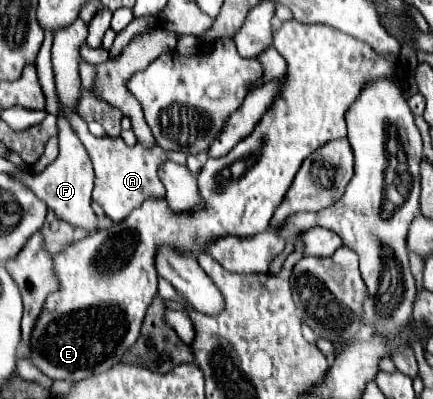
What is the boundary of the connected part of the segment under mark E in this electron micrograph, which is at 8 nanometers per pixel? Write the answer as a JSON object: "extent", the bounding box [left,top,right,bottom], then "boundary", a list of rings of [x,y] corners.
{"extent":[28,20,402,382],"boundary":[[[288,20],[282,22],[278,30],[274,30],[274,48],[286,60],[282,88],[278,90],[270,108],[258,120],[256,128],[244,140],[240,140],[226,156],[208,158],[208,162],[204,164],[198,176],[198,188],[206,200],[204,210],[176,214],[168,208],[166,200],[154,200],[152,204],[144,204],[144,208],[136,208],[136,212],[132,212],[132,216],[128,216],[124,224],[114,224],[108,230],[98,230],[96,234],[86,236],[52,256],[58,290],[48,294],[42,306],[42,312],[32,330],[28,354],[28,360],[42,374],[52,380],[78,382],[94,374],[106,372],[116,362],[120,362],[124,352],[136,342],[146,308],[158,292],[158,276],[152,264],[152,256],[156,256],[156,248],[160,244],[172,244],[174,248],[198,254],[210,240],[222,236],[246,238],[264,232],[304,158],[330,140],[346,138],[344,114],[358,100],[362,88],[378,78],[390,78],[396,86],[402,84],[398,60],[392,60],[392,56],[378,56],[368,44],[360,44],[360,40],[352,36],[334,32],[334,28],[324,28],[316,24],[306,26],[296,20]]]}

